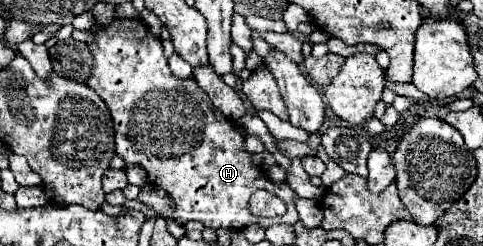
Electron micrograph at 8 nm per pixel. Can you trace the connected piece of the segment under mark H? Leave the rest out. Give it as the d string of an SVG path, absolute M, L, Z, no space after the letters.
M115 18L111 24L93 24L89 28L95 38L87 42L93 54L93 68L87 86L95 90L107 104L113 128L115 128L115 154L125 160L125 166L137 164L147 172L149 182L161 186L173 200L175 212L173 220L183 226L189 220L197 220L207 228L229 228L241 230L249 224L259 224L263 228L273 224L295 224L299 218L257 218L249 212L249 198L255 190L267 190L287 204L285 216L297 216L293 198L295 192L283 182L281 186L267 180L261 168L251 166L249 152L241 150L243 134L211 104L209 96L197 86L193 78L181 80L171 74L167 58L163 56L163 46L157 36L137 18Z

